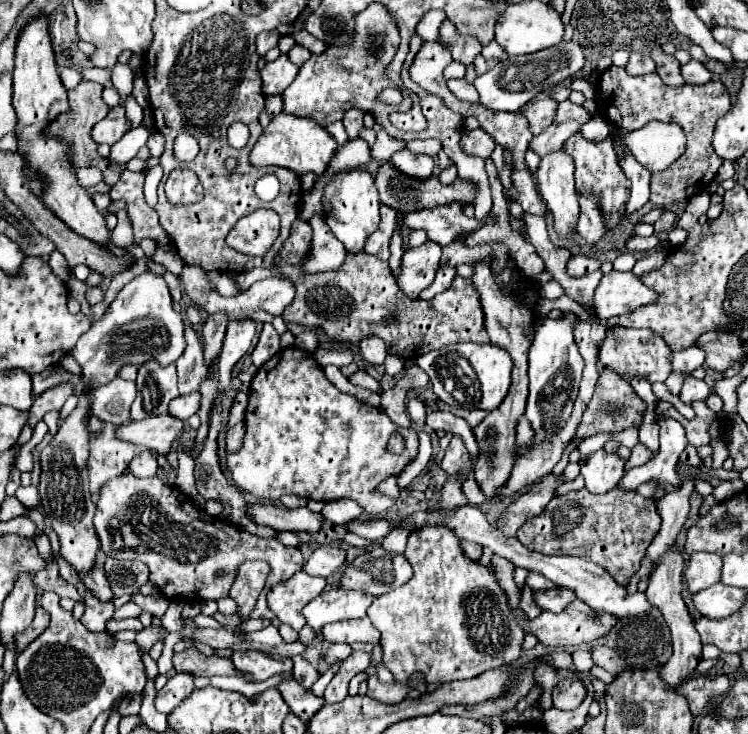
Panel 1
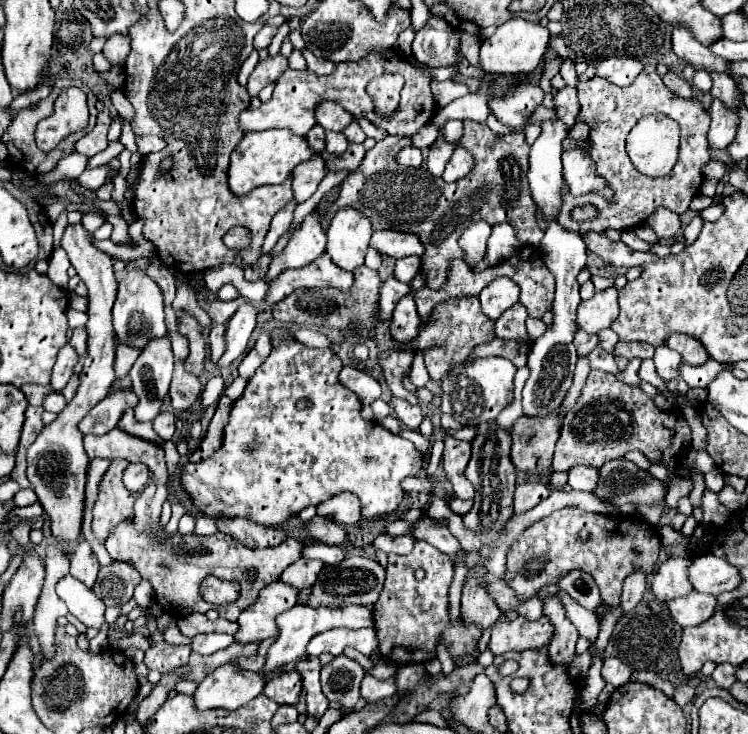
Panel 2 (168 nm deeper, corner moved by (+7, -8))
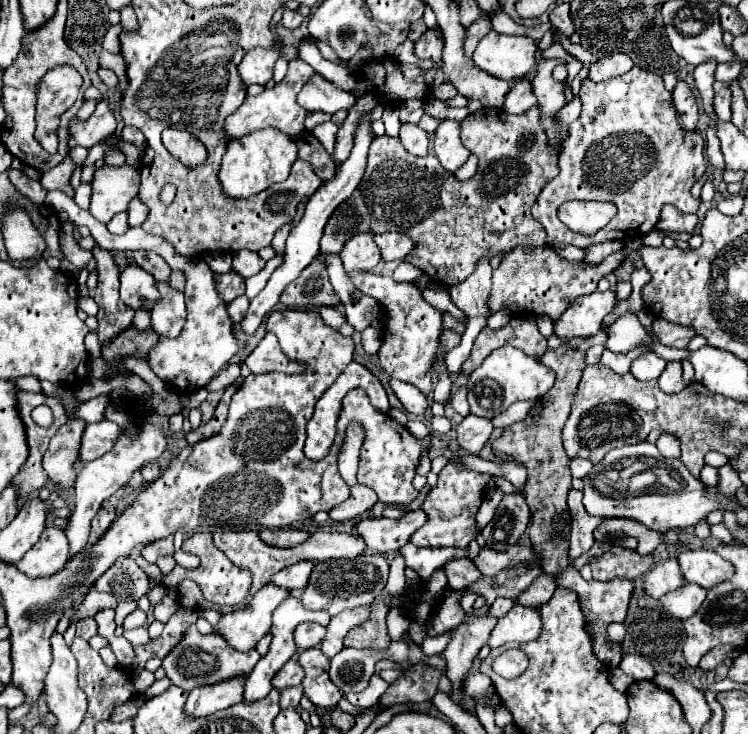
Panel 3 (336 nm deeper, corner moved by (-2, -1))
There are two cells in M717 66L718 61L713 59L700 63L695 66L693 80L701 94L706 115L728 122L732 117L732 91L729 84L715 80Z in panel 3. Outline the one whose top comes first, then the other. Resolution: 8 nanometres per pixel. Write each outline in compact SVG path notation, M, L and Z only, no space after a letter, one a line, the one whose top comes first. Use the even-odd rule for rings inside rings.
M708 59L708 62L700 63L695 66L693 80L699 93L701 94L702 106L705 113L709 117L713 117L713 82L715 80L715 70L717 69L718 61Z
M721 81L713 82L713 108L714 117L728 122L732 117L732 91L729 84Z

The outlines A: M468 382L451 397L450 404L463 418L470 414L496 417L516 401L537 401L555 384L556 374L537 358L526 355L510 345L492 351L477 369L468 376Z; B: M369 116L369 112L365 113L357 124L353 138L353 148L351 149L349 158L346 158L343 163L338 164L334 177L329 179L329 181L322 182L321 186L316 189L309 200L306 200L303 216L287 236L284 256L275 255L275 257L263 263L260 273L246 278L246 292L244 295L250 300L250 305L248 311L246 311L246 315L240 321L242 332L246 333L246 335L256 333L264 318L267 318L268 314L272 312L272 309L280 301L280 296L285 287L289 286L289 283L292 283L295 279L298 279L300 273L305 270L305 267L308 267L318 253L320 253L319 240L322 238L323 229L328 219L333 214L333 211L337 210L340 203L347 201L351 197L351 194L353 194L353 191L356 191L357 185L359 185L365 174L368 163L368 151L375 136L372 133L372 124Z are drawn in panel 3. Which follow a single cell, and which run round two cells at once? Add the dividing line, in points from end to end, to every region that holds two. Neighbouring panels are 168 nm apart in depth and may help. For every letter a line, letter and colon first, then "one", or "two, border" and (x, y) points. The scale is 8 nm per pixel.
A: two, border (466, 384), (468, 389), (466, 398), (471, 413)
B: two, border (284, 256), (275, 266), (264, 287), (253, 298), (249, 299)

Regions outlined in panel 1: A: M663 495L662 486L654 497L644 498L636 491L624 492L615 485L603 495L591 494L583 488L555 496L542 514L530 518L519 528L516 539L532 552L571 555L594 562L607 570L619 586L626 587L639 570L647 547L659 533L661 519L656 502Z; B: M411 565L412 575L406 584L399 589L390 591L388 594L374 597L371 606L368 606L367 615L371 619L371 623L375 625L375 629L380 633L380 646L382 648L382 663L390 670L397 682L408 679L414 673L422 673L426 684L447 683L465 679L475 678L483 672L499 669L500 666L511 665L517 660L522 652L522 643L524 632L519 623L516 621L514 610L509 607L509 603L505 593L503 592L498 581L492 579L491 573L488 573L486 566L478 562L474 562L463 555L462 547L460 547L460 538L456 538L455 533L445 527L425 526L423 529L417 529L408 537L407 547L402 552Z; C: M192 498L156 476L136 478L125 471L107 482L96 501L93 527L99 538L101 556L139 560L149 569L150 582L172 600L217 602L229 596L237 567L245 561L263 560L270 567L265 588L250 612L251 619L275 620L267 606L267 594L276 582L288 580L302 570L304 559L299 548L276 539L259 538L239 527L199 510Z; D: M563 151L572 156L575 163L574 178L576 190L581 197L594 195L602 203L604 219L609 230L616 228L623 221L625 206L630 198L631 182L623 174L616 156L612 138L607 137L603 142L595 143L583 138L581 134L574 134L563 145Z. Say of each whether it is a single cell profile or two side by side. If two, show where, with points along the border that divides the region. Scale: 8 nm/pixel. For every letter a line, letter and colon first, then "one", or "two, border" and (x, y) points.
A: one
B: one
C: one
D: one

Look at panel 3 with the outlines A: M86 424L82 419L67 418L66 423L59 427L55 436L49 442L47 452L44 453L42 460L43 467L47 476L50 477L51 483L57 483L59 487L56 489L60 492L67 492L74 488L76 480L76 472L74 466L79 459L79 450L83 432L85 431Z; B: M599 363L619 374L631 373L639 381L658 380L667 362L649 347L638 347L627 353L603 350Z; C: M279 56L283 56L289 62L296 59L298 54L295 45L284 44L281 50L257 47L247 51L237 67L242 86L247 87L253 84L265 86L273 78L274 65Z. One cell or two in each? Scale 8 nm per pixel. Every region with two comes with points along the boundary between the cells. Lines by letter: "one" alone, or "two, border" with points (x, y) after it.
A: one
B: two, border (651, 350), (637, 356), (630, 363), (629, 371)
C: one

